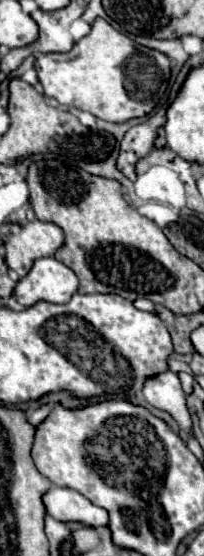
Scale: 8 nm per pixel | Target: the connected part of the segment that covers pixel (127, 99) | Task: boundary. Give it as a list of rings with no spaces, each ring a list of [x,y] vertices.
[[[97,18],[91,32],[67,54],[37,56],[35,70],[45,96],[55,98],[59,104],[69,108],[75,106],[107,122],[127,122],[131,118],[147,116],[155,108],[155,84],[157,102],[165,94],[171,76],[171,60],[165,54],[145,48],[117,32],[107,20]]]

